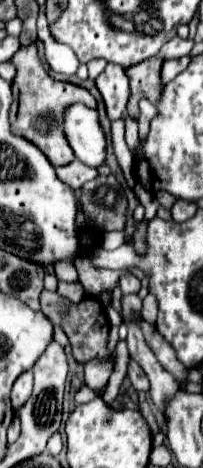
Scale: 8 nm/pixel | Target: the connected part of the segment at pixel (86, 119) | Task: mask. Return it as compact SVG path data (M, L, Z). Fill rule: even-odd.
M84 103L68 107L64 117L64 133L76 157L88 167L100 167L106 163L106 135L100 125L96 109Z

